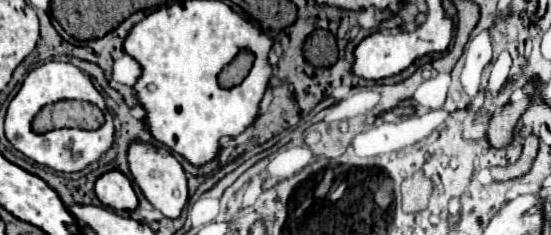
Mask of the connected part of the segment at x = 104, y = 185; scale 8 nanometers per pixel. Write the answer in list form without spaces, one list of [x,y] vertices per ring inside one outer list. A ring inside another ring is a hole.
[[[110,170],[98,176],[94,190],[98,200],[114,210],[134,210],[138,206],[132,182],[120,170]]]

